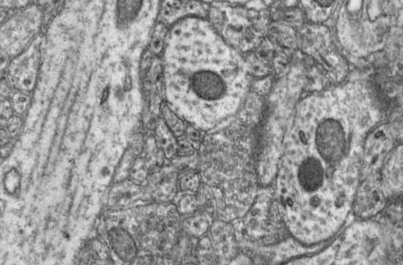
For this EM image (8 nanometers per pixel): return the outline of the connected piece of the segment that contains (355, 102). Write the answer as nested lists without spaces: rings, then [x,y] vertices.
[[[351,68],[343,83],[327,86],[322,91],[305,93],[298,101],[273,187],[282,221],[289,234],[300,243],[314,245],[333,240],[348,223],[361,183],[365,139],[373,128],[387,120],[387,114],[385,102],[371,72],[357,68]]]

